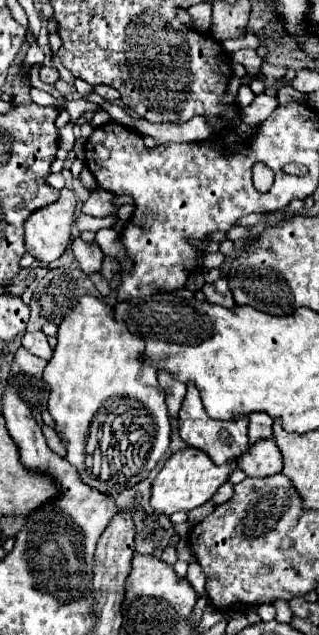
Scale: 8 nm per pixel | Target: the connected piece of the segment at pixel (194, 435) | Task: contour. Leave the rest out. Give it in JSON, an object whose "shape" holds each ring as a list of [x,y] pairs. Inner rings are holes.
{"shape":[[[188,385],[188,393],[186,393],[186,399],[184,399],[180,415],[178,415],[178,425],[180,425],[180,437],[190,447],[196,447],[196,449],[208,453],[208,457],[212,459],[214,465],[224,465],[232,459],[238,459],[248,449],[248,419],[246,417],[234,419],[234,421],[212,419],[206,413],[206,409],[202,407],[202,399],[200,399],[196,385]]]}

